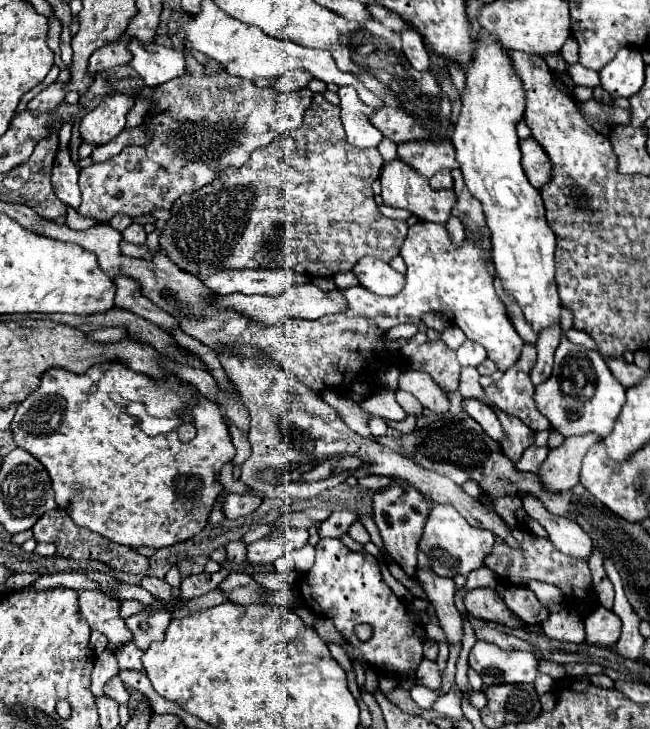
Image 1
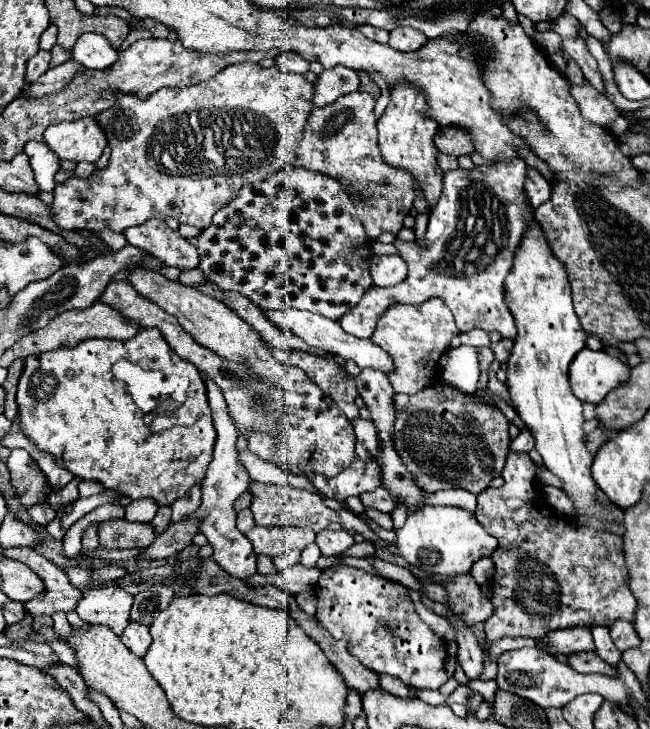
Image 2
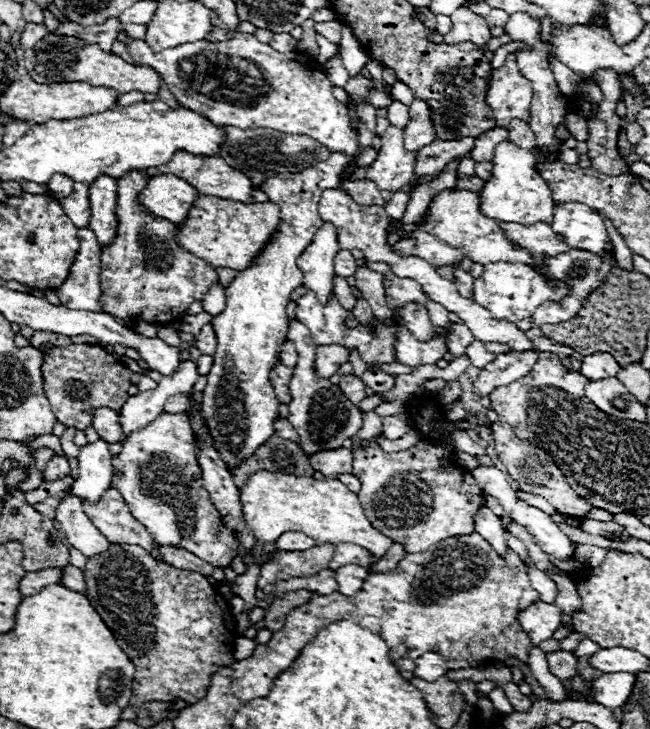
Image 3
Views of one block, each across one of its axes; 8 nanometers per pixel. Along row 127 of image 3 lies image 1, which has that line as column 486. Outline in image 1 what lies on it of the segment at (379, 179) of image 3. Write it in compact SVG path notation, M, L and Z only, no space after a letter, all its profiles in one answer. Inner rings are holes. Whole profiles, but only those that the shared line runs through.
M524 346L518 362L510 366L500 380L484 388L484 392L488 400L492 400L500 410L518 416L526 426L538 432L546 430L550 422L544 414L540 414L540 410L534 404L534 386L528 378L528 370L532 368L534 362L536 362L536 348L528 350L528 346Z

